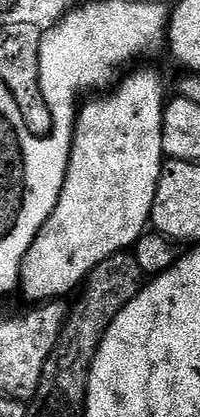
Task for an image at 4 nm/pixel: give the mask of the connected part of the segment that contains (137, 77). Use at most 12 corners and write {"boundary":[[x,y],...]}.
{"boundary":[[160,74],[79,108],[62,198],[22,260],[30,303],[73,294],[151,224]]}

